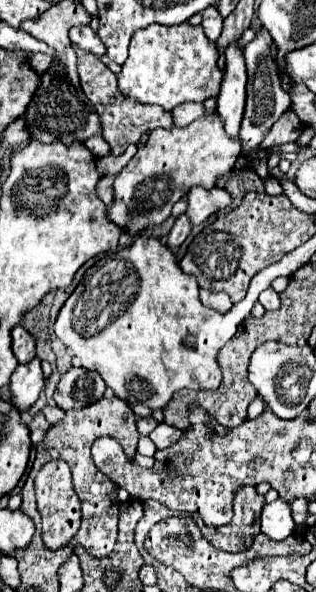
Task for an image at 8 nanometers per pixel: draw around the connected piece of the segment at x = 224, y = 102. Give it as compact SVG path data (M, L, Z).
M230 43L226 49L226 79L218 95L218 115L224 123L226 133L232 139L238 139L238 129L242 125L242 113L246 107L246 65L244 55Z

